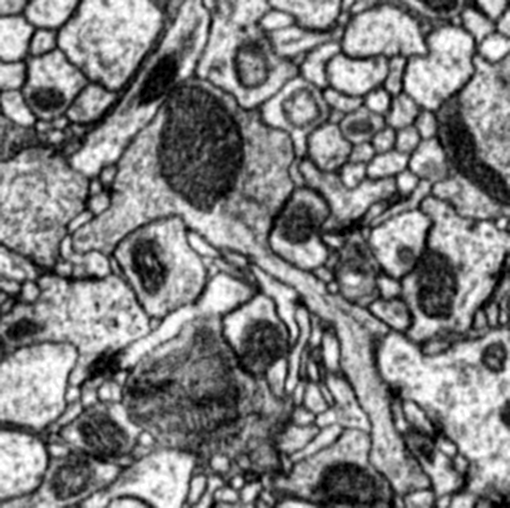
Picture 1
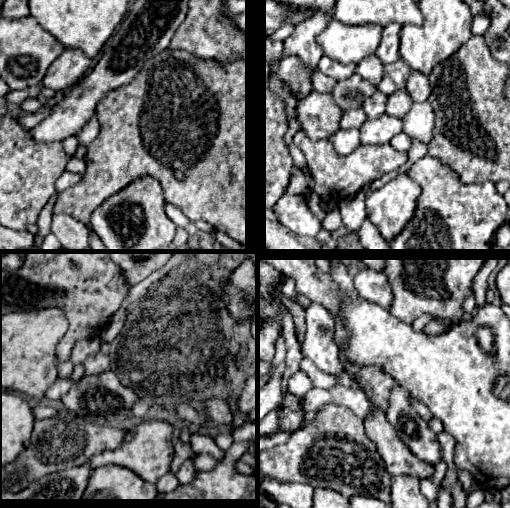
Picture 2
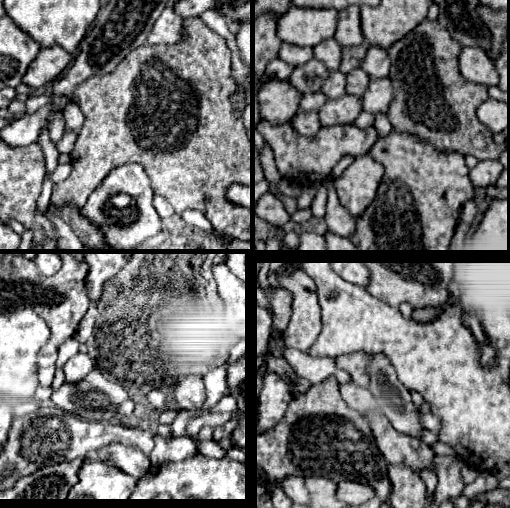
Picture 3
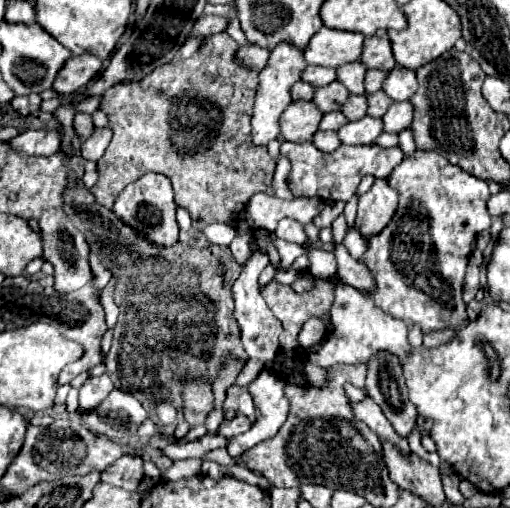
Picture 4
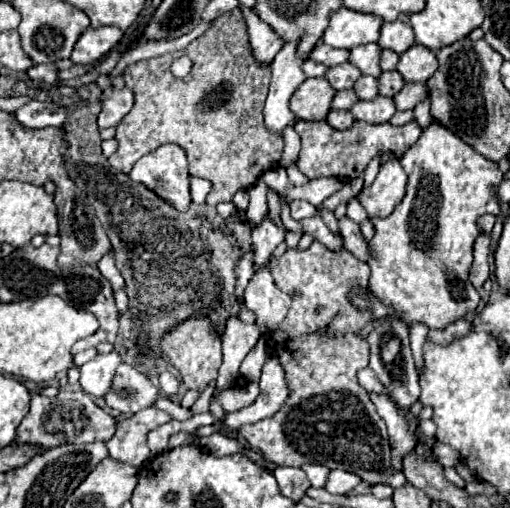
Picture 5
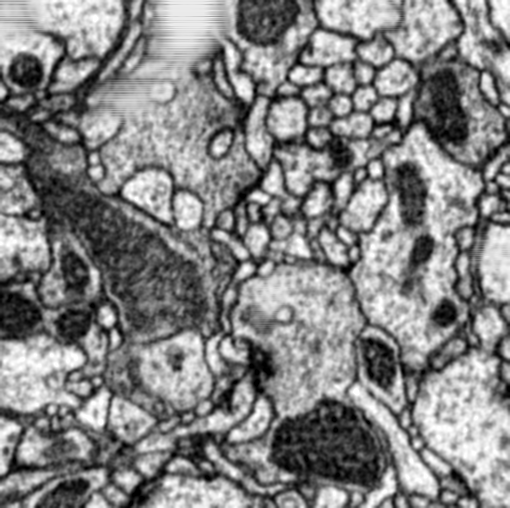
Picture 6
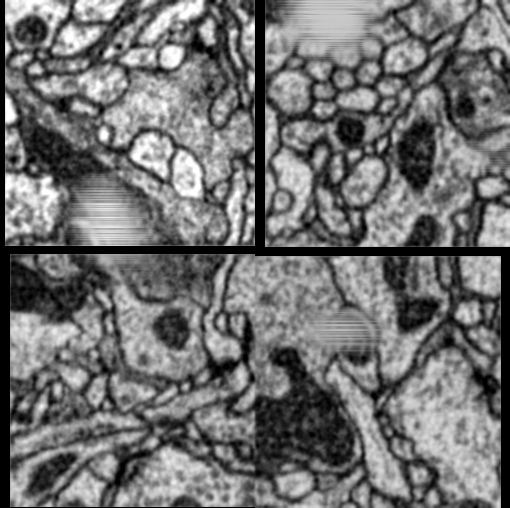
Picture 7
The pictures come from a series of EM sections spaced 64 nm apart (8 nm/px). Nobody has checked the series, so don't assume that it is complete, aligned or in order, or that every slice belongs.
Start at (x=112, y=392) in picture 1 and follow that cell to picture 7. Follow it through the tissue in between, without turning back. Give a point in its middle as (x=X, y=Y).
(x=97, y=392)

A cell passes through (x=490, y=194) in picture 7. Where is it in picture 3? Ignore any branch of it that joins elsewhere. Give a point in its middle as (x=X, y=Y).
(x=485, y=173)

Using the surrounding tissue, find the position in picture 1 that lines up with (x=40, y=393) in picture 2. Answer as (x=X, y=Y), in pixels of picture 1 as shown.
(x=52, y=430)

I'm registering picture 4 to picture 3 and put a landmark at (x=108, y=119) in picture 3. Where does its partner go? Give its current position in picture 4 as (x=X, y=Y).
(x=135, y=130)

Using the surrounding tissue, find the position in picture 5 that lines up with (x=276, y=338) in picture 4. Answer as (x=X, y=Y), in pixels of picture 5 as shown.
(x=285, y=316)

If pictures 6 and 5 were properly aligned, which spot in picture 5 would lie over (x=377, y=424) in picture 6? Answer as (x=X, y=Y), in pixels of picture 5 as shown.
(x=383, y=406)

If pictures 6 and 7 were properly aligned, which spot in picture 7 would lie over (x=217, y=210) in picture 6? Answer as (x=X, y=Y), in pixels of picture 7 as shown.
(x=218, y=180)

